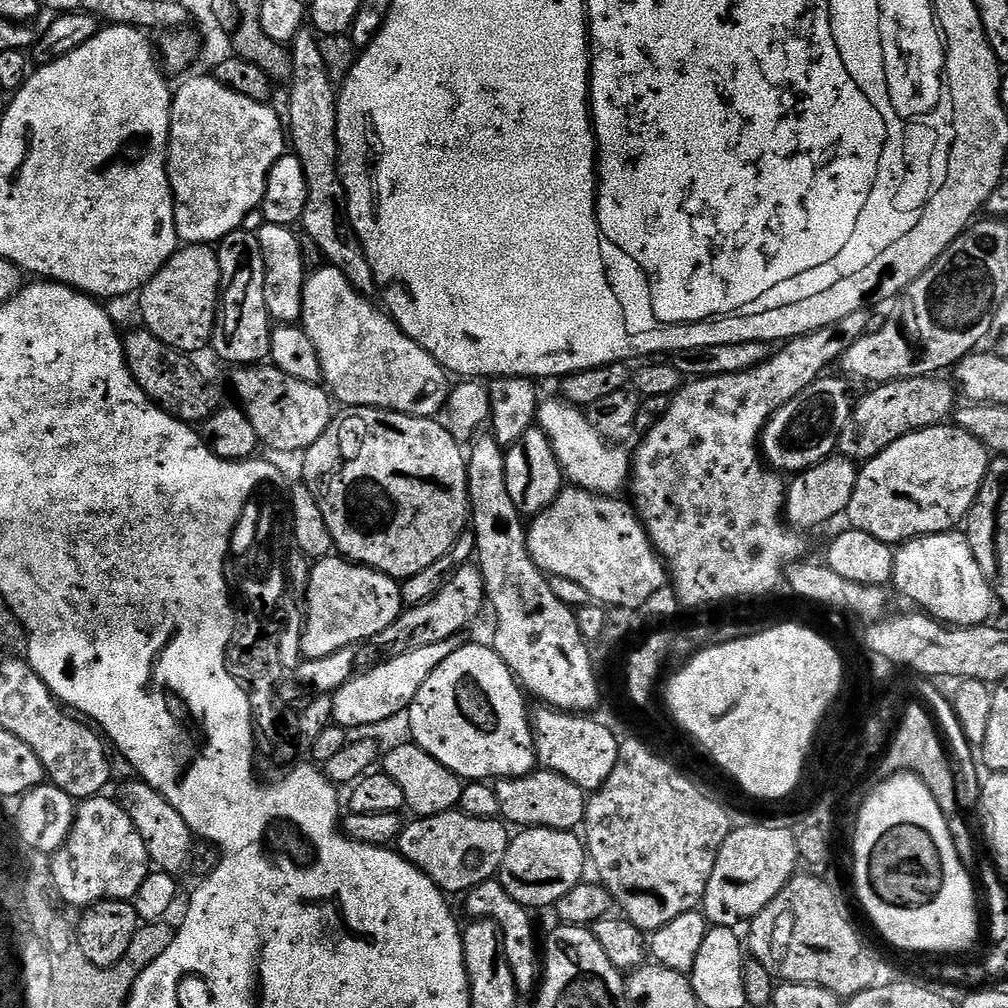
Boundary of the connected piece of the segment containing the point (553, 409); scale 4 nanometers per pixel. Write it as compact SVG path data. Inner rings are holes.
M562 398L545 399L538 413L538 427L546 433L552 443L556 461L560 463L560 471L575 487L584 488L587 492L595 492L601 496L615 497L625 491L630 480L630 456L624 453L623 447L603 440L592 429L585 409L575 408Z

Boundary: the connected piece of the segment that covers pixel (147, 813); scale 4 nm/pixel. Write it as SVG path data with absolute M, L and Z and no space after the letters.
M131 778L120 788L118 801L124 808L126 814L130 816L130 821L134 822L138 834L145 840L151 863L161 872L169 872L171 876L179 877L180 872L188 868L188 863L192 860L192 840L194 833L188 829L182 814L162 798L158 790L154 790L150 785L145 784L139 778Z

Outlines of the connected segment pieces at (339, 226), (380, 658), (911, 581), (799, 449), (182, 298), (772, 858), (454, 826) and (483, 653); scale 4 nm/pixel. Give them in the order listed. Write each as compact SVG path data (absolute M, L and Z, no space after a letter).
M305 26L300 29L292 40L290 51L292 78L286 84L286 132L290 137L291 151L302 162L302 170L306 170L308 197L302 232L318 244L325 261L331 267L342 270L346 282L350 282L354 290L358 290L365 298L375 297L378 289L374 270L370 270L370 262L362 250L360 239L352 231L352 222L348 219L348 198L344 194L344 183L340 177L340 147L336 137L337 85L328 74L326 62L322 62L320 41L314 38L311 27Z
M479 567L459 568L429 600L401 611L398 619L386 626L386 630L359 645L355 649L357 669L367 670L384 664L390 658L410 654L410 650L418 650L418 646L434 646L434 642L461 635L465 631L463 628L479 614L480 607L485 607L485 604L484 580L480 577Z
M963 531L915 536L913 540L899 545L894 553L891 583L896 584L897 590L906 599L913 600L919 611L927 612L935 620L951 624L954 628L973 628L993 619L992 607L997 607L998 601Z
M831 374L821 376L769 418L760 434L760 447L763 459L775 471L799 474L806 468L821 464L837 451L840 437L845 435L854 411L854 400L848 397L849 381L844 380Z
M206 244L177 247L176 253L153 274L139 293L143 327L152 332L154 338L162 338L166 346L179 352L197 354L211 345L221 295L215 247Z
M748 824L745 828L733 827L728 833L726 842L722 842L722 850L718 850L718 858L714 862L714 874L710 874L710 882L706 882L706 894L702 911L709 925L736 928L745 922L751 922L759 916L774 898L785 888L792 877L797 875L800 855L796 845L796 834L791 827L779 828L776 824Z
M459 810L434 814L433 816L421 816L409 819L405 823L404 829L400 832L398 851L410 863L418 865L444 893L460 892L459 894L466 894L474 886L493 879L499 873L502 858L506 858L510 839L510 832L507 830L509 831L499 819L467 816L465 812Z
M466 642L418 690L407 709L408 724L412 727L411 739L426 754L438 758L442 766L468 782L488 782L493 778L526 776L537 767L536 741L532 735L530 708L524 705L525 693L506 662L495 647Z

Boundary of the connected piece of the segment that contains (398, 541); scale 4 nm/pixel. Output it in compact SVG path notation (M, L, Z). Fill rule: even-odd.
M348 406L340 411L333 415L330 426L324 431L322 438L318 438L318 442L314 442L303 453L304 476L302 476L302 483L308 487L310 494L314 494L314 498L318 502L318 510L322 510L322 518L326 518L326 526L332 535L335 551L343 559L350 560L353 564L363 564L366 568L373 568L375 572L381 572L394 577L398 582L403 582L408 576L418 574L418 570L426 570L426 566L438 562L438 558L445 556L454 546L456 539L469 527L468 462L465 449L460 441L451 435L447 427L436 418L407 416L385 408Z

